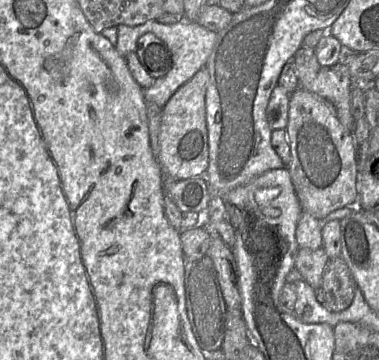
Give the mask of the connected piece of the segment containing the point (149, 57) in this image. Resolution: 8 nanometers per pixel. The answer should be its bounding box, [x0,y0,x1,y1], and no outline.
[135,32,172,79]

